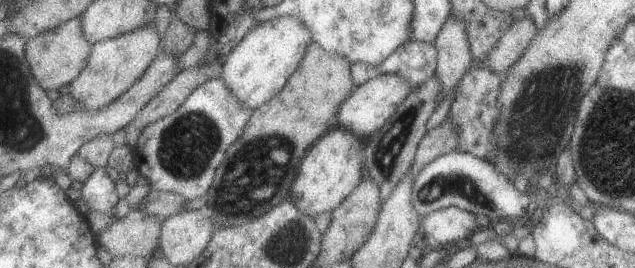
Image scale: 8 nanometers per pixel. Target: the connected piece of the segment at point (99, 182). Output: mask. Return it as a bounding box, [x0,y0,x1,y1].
[82,169,123,215]

